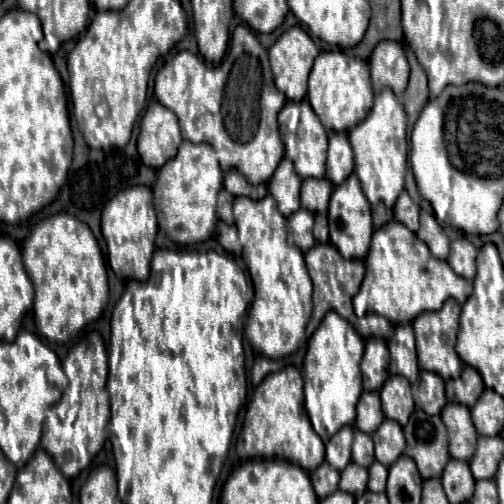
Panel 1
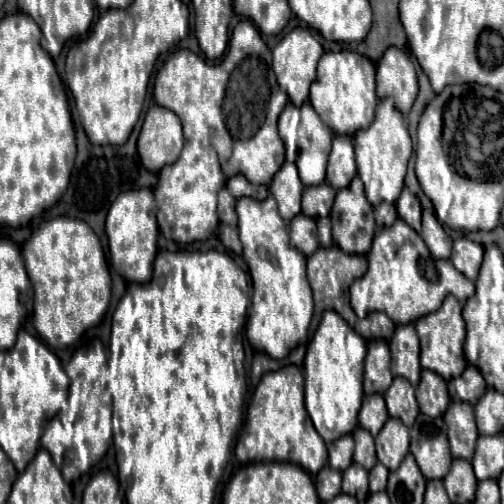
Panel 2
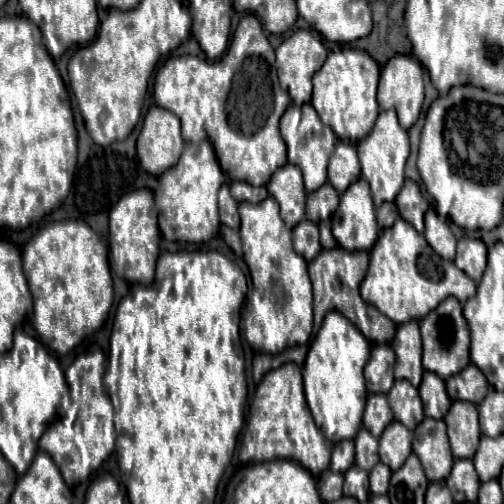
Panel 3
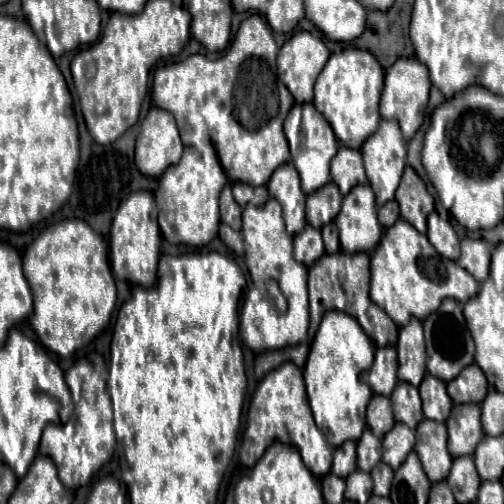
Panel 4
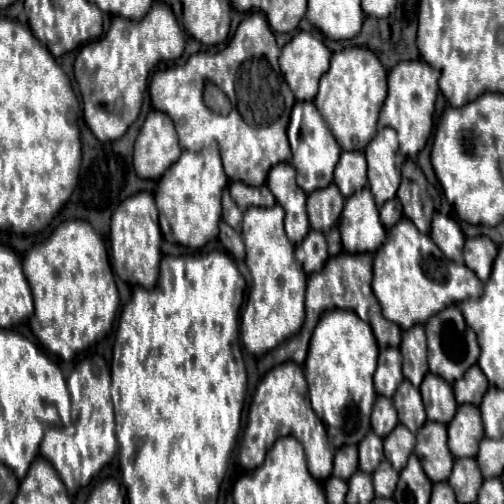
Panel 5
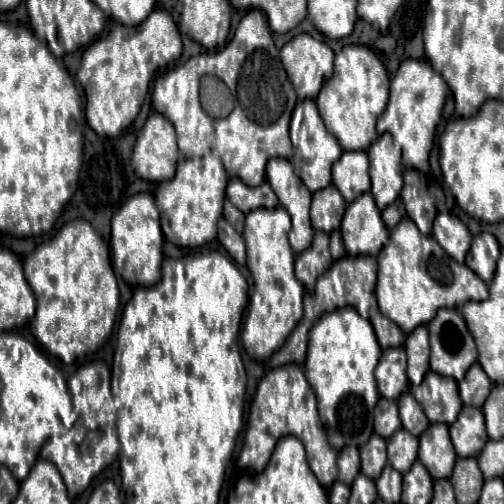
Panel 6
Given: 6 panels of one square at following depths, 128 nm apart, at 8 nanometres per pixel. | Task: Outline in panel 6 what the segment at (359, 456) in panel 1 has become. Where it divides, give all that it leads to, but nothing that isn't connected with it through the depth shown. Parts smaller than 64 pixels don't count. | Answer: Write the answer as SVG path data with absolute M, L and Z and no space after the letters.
M372 434L366 444L360 446L362 458L362 474L376 478L380 476L382 468L386 466L386 440L382 436Z

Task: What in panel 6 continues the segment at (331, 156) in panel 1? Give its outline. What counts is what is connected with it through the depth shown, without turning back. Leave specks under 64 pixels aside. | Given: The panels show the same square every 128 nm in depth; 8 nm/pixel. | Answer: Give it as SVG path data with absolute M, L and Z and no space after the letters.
M344 152L332 166L332 184L340 190L346 202L370 190L368 184L368 154Z

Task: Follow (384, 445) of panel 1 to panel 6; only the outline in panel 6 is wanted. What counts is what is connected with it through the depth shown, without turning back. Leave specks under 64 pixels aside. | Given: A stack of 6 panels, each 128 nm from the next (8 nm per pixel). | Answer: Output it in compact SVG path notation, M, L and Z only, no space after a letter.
M400 428L398 432L394 432L388 440L388 462L398 470L398 472L408 472L408 468L412 466L412 462L416 460L416 452L418 452L418 438L412 436L410 432L404 432L404 428Z

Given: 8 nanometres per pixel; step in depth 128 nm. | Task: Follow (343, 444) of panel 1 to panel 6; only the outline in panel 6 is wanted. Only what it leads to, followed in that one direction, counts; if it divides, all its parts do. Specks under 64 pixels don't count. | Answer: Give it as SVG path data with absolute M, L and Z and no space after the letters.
M342 448L338 452L338 480L350 486L358 472L360 472L358 448Z

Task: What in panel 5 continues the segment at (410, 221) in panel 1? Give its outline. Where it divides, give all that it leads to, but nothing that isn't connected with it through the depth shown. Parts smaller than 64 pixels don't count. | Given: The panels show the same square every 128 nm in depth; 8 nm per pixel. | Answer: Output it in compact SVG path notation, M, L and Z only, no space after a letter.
M406 160L401 168L401 183L398 188L398 200L402 202L404 216L410 218L416 228L424 234L430 230L435 211L434 201L428 194L428 182L414 160Z

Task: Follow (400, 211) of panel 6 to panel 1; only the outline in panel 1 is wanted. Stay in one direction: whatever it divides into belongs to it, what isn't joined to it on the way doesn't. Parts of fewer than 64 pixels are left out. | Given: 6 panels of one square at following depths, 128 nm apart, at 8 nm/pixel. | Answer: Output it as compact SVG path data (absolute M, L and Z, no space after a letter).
M378 204L372 208L372 222L374 222L374 228L380 228L384 226L386 222L390 222L394 218L392 210L390 208L384 208L384 204Z

